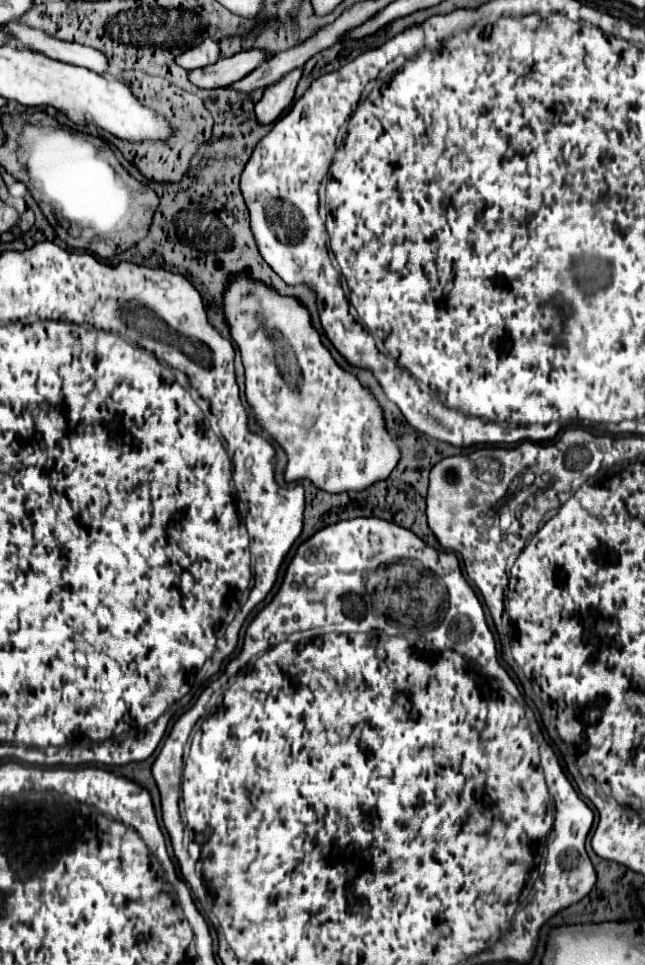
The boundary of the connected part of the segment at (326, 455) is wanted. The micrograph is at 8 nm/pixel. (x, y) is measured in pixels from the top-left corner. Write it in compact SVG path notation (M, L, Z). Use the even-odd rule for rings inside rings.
M236 276L224 298L226 320L246 368L246 398L258 422L288 454L288 466L284 472L286 482L308 478L326 492L350 492L364 490L370 484L388 478L400 460L400 450L386 432L382 410L374 396L334 362L318 332L312 328L308 310L298 304L298 300L280 296L246 276ZM278 340L286 342L280 346L276 344Z

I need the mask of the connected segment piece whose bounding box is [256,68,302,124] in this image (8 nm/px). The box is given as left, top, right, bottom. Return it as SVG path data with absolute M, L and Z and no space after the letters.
M296 68L288 76L284 76L274 86L268 86L264 90L262 100L256 104L256 120L258 124L272 124L294 100L294 90L300 80L302 70Z

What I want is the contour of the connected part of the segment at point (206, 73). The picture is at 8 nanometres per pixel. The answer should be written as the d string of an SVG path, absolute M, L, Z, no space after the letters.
M252 48L246 52L238 52L232 58L222 58L212 66L192 70L188 72L188 78L198 88L224 88L226 84L232 84L250 74L254 68L258 68L272 56L272 52Z

